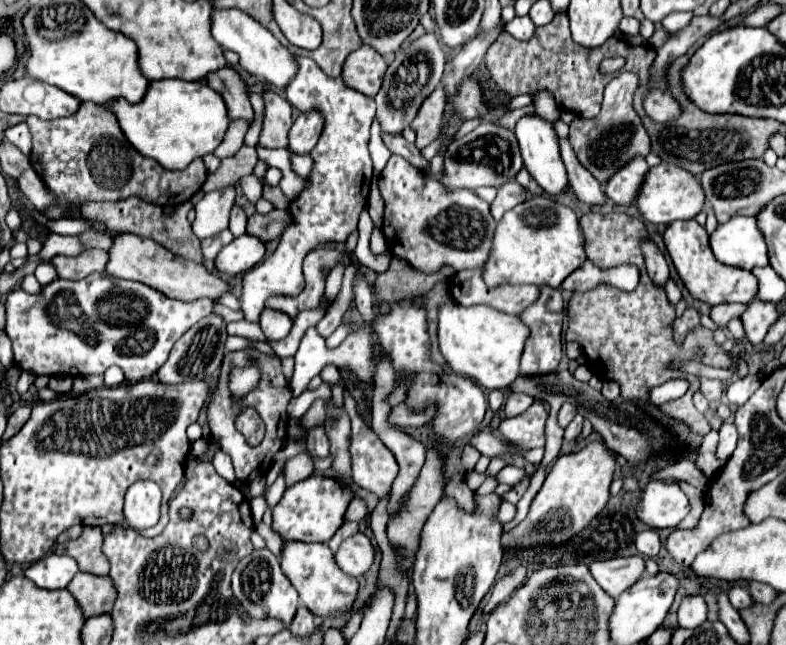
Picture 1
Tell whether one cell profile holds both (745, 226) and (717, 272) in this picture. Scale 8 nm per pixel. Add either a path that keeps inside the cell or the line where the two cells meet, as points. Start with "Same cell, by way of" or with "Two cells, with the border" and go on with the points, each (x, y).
Two cells, with the border (709, 236), (710, 249), (712, 249), (714, 257), (716, 257), (716, 259), (720, 263), (732, 267), (737, 267), (741, 270), (751, 270)

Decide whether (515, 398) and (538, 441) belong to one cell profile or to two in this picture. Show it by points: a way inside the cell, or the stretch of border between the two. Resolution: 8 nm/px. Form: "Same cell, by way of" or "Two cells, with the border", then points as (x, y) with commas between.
Two cells, with the border (503, 417), (512, 418), (520, 415), (520, 413), (527, 411), (528, 407), (535, 400)

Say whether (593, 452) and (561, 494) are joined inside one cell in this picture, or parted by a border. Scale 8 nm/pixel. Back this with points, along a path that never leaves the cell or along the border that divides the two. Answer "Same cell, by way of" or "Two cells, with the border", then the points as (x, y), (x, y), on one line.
Same cell, by way of (580, 477)

